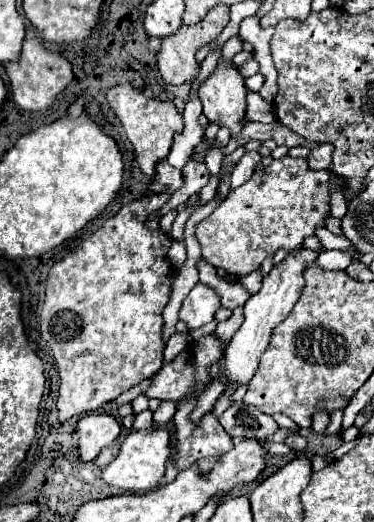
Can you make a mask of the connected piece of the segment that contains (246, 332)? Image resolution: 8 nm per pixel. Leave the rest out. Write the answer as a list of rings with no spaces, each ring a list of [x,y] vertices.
[[[303,249],[303,253],[295,253],[295,257],[287,255],[285,261],[281,265],[275,265],[273,271],[263,277],[263,287],[249,297],[249,301],[245,303],[245,321],[243,325],[239,327],[239,331],[233,335],[233,339],[229,341],[227,349],[225,349],[225,363],[223,363],[223,371],[221,371],[221,377],[215,379],[199,397],[197,397],[197,405],[189,417],[191,423],[199,423],[207,413],[213,411],[217,399],[231,387],[231,385],[247,385],[255,371],[257,371],[257,365],[259,365],[259,357],[263,355],[263,351],[267,349],[269,341],[271,341],[271,335],[273,335],[273,329],[285,321],[285,317],[291,313],[295,301],[299,299],[299,293],[303,289],[303,271],[307,267],[311,267],[317,259],[317,253],[315,251],[309,251],[309,249]]]

